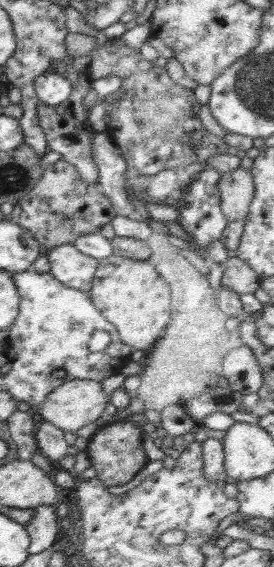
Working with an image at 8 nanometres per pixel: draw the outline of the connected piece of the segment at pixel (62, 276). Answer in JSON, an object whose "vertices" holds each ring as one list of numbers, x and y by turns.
{"vertices":[[59,245,47,255,51,275,61,283,79,291,89,292,99,260,79,252,74,245]]}

